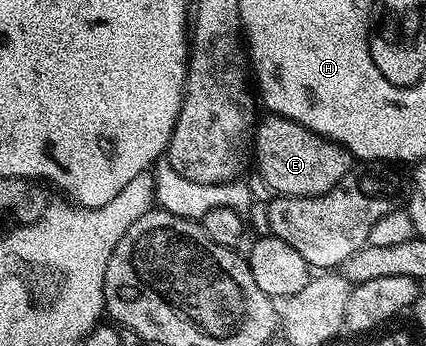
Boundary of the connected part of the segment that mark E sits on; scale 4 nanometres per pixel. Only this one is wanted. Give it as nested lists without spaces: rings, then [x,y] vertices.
[[[268,115],[261,124],[257,124],[252,142],[256,147],[256,163],[263,181],[276,192],[275,194],[288,196],[318,196],[328,192],[339,183],[340,178],[349,174],[352,158],[343,147],[332,143],[313,131],[306,129],[297,122],[282,118],[280,115]]]

